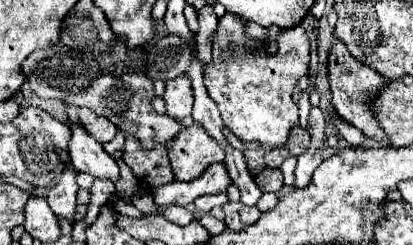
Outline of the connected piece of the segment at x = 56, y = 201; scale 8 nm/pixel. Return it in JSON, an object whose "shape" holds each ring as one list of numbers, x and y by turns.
{"shape":[[67,165,65,173,61,173,61,179,55,183,55,187,49,191,47,195,47,203,51,207,51,211,61,217,67,219,69,223,75,223,75,215,77,215,77,183,75,183,77,171]]}

